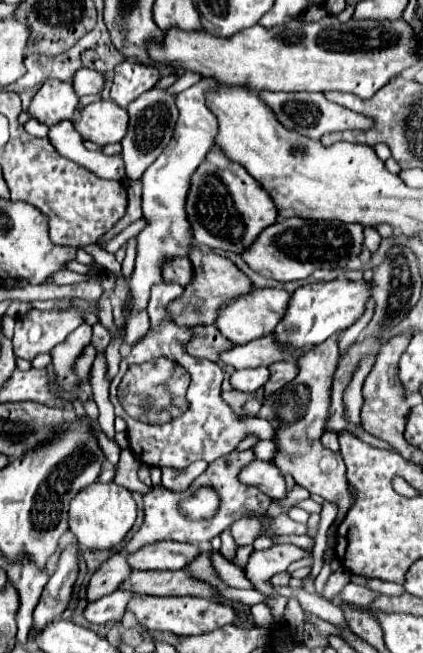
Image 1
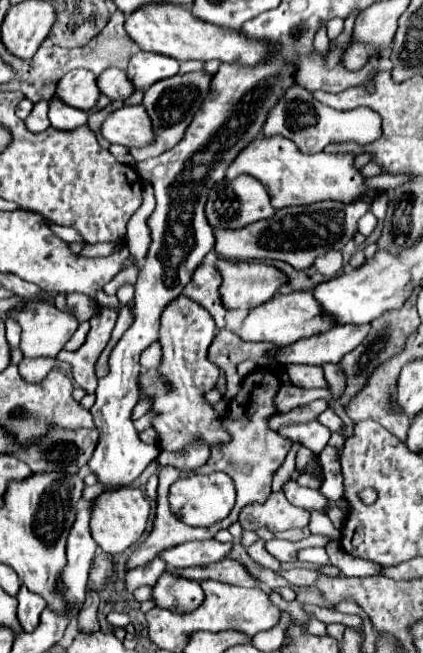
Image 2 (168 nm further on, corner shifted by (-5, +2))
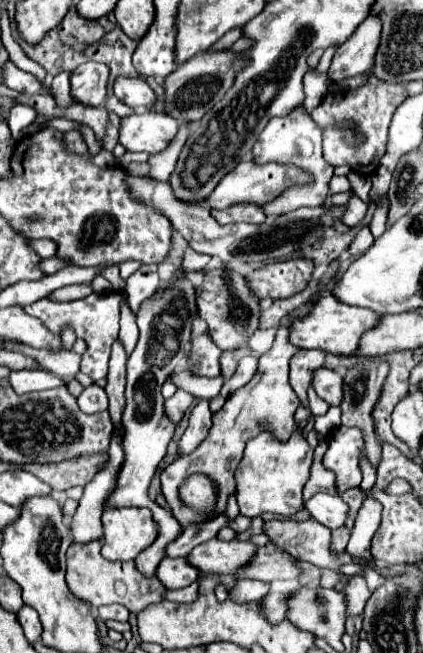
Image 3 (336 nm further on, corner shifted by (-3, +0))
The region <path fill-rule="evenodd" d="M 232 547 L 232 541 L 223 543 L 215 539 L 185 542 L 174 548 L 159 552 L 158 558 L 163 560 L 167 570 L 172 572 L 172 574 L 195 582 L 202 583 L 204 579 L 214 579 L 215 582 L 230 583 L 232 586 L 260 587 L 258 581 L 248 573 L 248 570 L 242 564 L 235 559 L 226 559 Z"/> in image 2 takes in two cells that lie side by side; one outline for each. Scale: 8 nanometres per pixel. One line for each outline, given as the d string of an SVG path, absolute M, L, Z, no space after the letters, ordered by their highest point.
M215 539L185 542L159 552L158 558L163 560L167 570L190 569L226 559L232 547L232 541L223 543Z
M224 559L219 562L212 562L207 566L170 569L169 571L174 575L200 583L204 582L204 579L214 579L215 582L230 583L232 586L260 587L258 581L235 559Z

